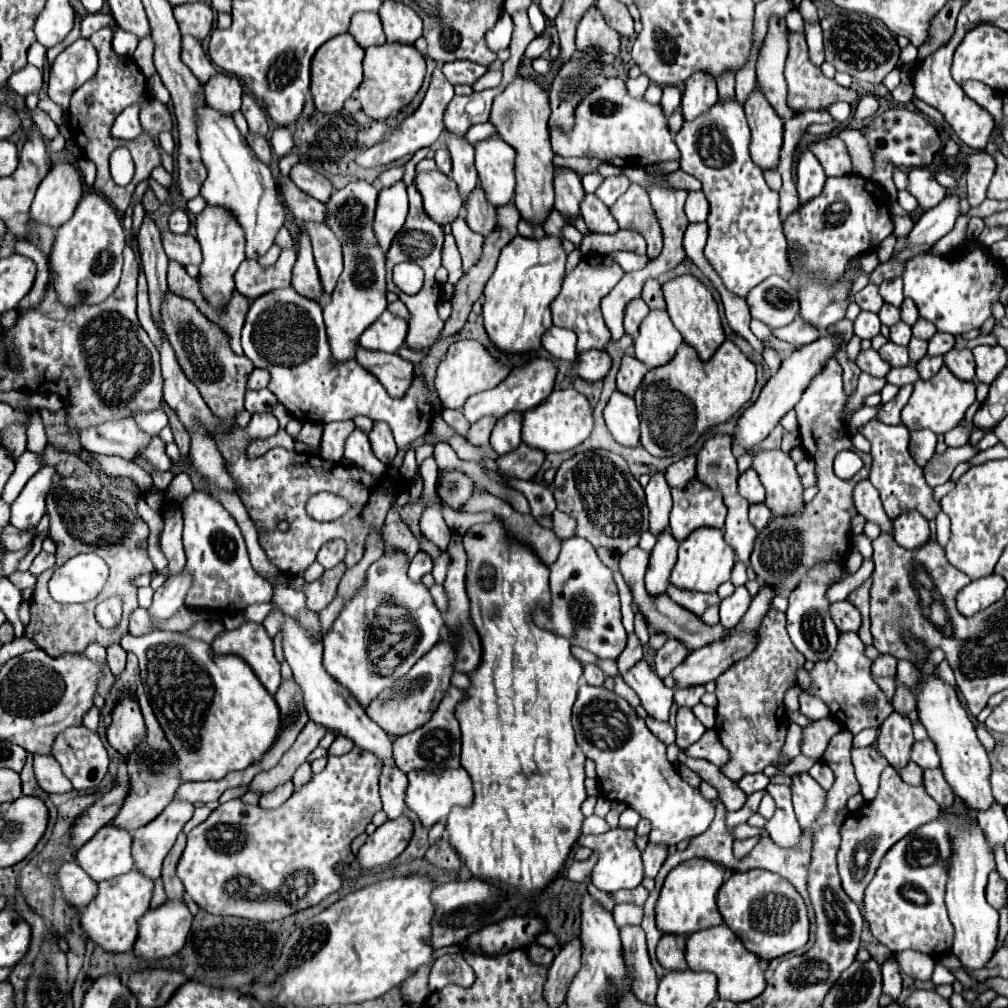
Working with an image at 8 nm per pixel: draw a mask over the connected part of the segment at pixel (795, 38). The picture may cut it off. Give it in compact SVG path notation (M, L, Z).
M788 31L788 59L786 59L786 83L788 83L788 107L794 113L802 113L808 109L826 109L830 103L836 101L846 101L846 103L856 103L858 101L858 93L854 89L846 89L840 87L834 79L828 79L820 67L816 67L810 57L808 57L808 47L806 47L806 39L804 33L798 31Z

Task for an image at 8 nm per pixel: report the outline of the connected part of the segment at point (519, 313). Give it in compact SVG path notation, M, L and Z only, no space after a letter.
M514 237L500 253L498 267L484 289L484 329L500 353L522 355L542 347L542 333L552 327L550 303L560 293L566 253L560 239Z

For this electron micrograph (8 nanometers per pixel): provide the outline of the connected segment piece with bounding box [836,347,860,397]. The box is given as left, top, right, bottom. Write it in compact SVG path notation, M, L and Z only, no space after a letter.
M844 347L836 353L836 359L838 359L838 363L844 369L844 393L850 397L856 391L856 383L858 383L858 377L860 377L860 369L858 369L856 363L852 363L852 361L848 361L844 357Z

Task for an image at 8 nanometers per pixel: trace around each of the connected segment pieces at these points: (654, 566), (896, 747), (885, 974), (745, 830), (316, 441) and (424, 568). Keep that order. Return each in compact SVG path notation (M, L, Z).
M664 531L662 535L656 537L656 545L650 553L650 563L646 571L646 589L650 591L650 595L666 591L670 571L676 563L676 551L678 551L678 541L672 537L670 531Z
M896 711L882 723L878 735L878 749L888 759L888 763L900 771L910 761L910 747L914 745L912 723L908 717L898 715Z
M890 959L888 963L884 963L884 967L882 967L882 991L892 1001L896 1001L898 995L900 995L900 991L902 991L902 977L900 977L898 963L894 959Z
M744 823L738 829L734 829L734 835L738 839L746 839L746 837L760 837L760 839L764 839L764 837L768 837L768 831L764 827L752 827L752 825Z
M304 423L296 439L306 443L306 445L312 445L316 449L316 447L320 447L320 437L322 437L322 425L320 423Z
M420 551L420 553L412 559L412 563L410 563L410 567L408 567L408 577L418 583L418 581L420 581L426 573L430 573L430 571L432 571L432 559L430 559L428 553Z

